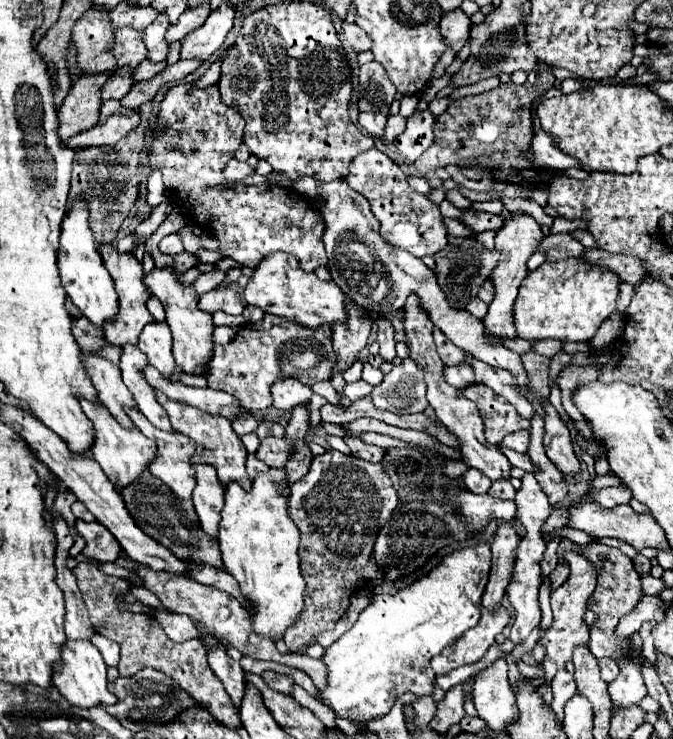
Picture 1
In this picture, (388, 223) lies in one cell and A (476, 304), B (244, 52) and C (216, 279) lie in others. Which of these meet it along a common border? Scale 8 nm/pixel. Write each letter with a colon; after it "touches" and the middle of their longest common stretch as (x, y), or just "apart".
A: apart
B: touches (353, 158)
C: apart

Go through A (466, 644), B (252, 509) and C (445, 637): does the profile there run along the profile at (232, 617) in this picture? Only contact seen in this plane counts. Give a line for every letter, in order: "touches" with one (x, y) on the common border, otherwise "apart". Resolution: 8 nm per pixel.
A: apart
B: touches (256, 631)
C: touches (326, 674)

